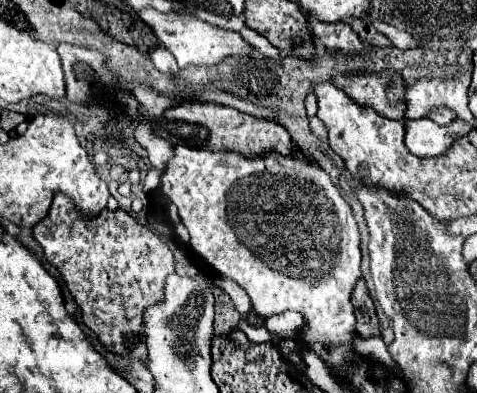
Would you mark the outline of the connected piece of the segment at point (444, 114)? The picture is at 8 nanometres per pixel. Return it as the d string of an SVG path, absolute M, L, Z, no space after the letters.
M435 107L435 109L431 109L425 117L431 119L431 121L435 121L437 125L449 125L449 123L453 123L453 119L455 119L457 115L455 115L451 109L447 109L447 107Z

